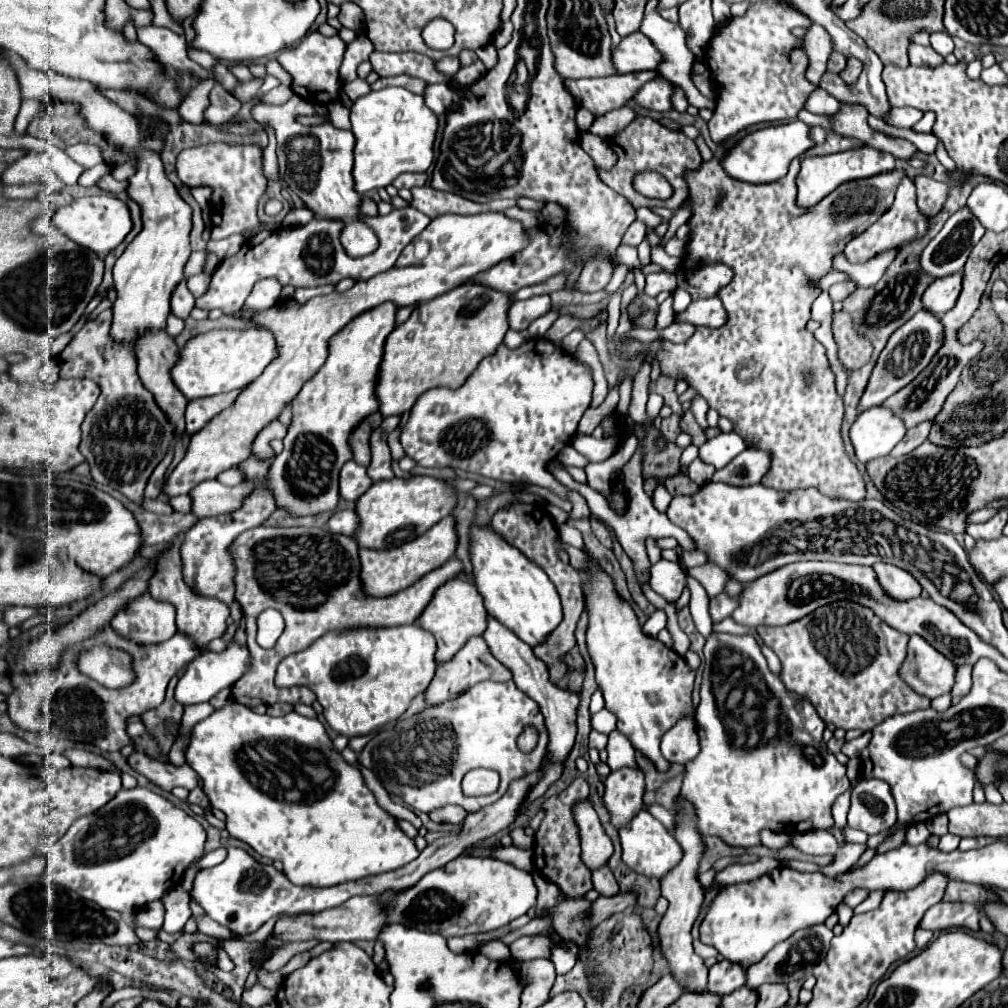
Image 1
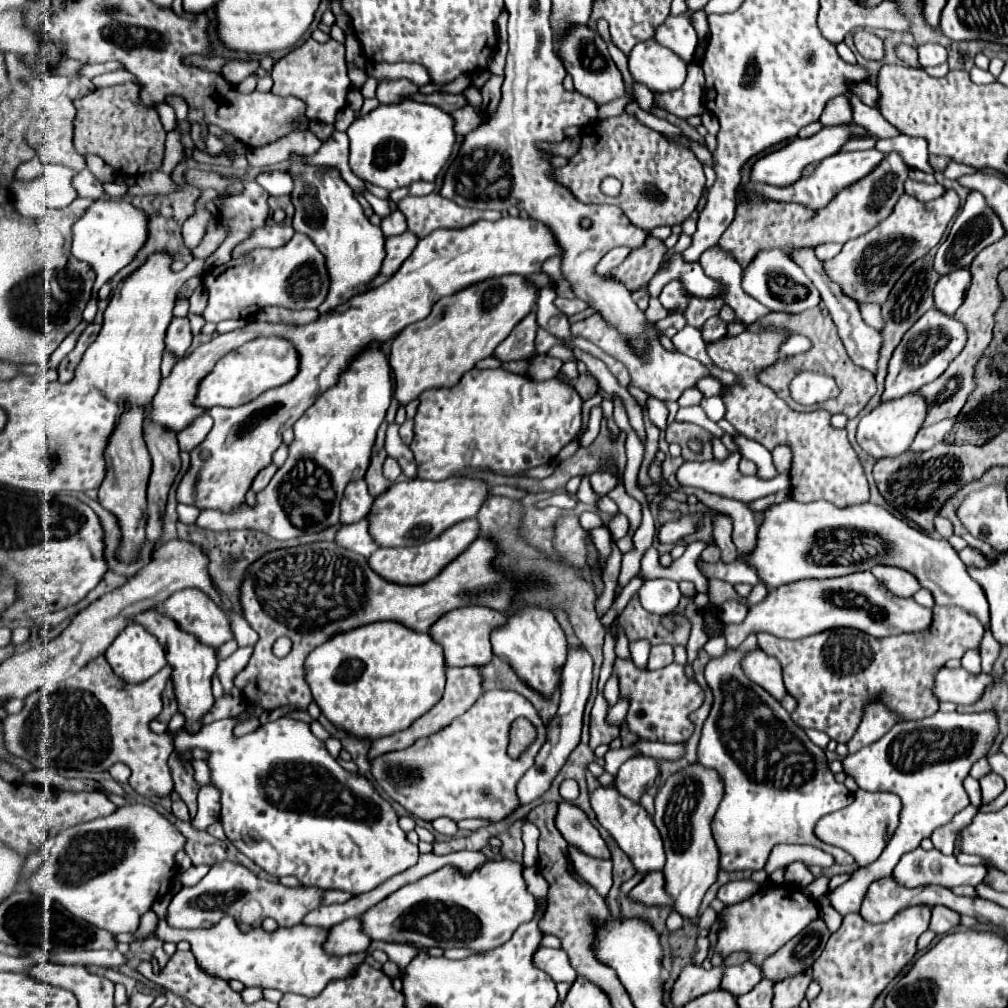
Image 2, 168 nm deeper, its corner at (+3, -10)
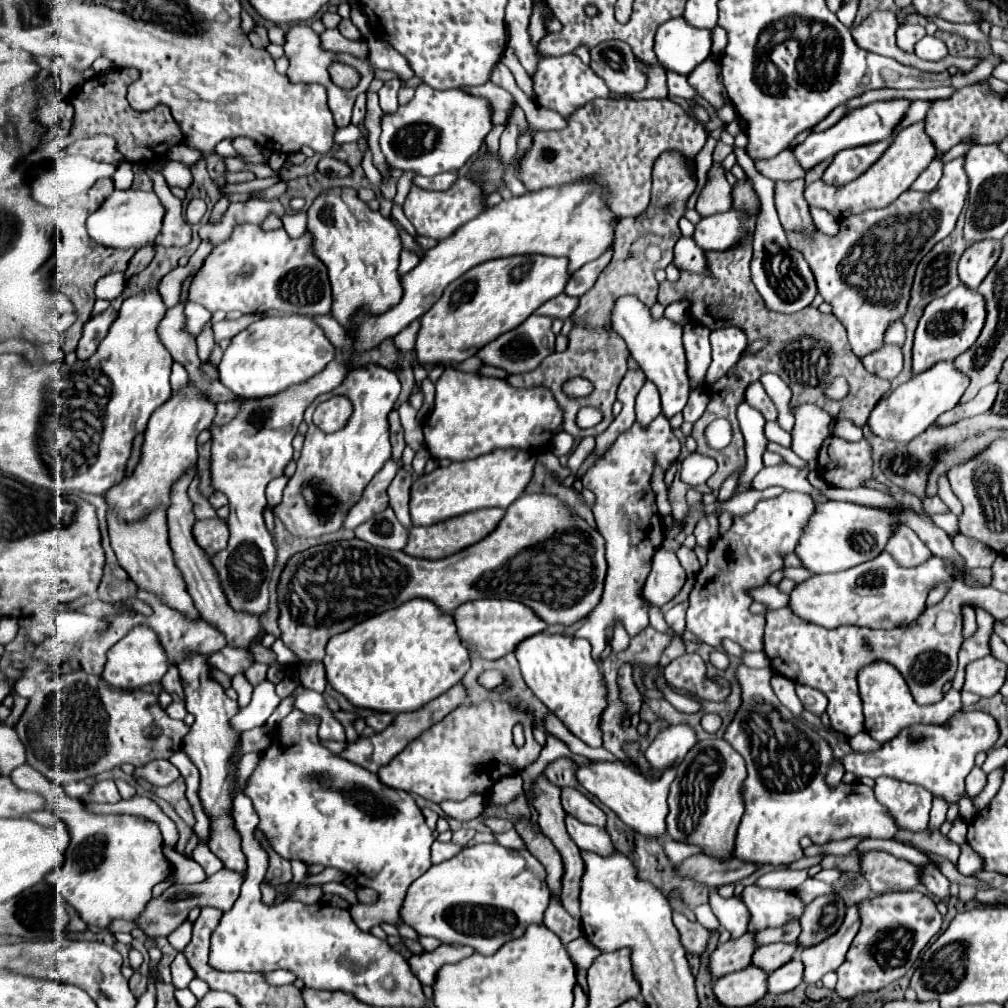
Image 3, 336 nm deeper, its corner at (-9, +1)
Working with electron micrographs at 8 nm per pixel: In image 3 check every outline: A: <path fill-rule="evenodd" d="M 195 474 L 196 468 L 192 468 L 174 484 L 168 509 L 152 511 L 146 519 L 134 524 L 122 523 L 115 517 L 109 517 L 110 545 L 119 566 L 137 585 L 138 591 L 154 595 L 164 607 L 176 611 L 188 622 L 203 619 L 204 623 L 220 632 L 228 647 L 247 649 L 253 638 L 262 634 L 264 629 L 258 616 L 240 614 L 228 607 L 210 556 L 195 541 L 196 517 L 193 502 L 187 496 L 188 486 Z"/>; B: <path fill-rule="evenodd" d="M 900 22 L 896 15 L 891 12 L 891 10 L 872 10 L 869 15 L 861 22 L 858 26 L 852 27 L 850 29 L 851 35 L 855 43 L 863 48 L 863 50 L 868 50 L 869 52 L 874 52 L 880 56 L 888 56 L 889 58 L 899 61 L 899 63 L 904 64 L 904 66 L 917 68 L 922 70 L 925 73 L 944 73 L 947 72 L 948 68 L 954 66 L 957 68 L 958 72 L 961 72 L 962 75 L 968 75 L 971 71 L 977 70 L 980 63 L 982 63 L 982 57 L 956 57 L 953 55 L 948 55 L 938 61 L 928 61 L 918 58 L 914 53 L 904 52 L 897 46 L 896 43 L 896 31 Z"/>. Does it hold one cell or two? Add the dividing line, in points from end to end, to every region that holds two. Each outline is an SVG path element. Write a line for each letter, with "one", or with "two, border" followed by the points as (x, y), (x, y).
A: two, border (165, 510), (168, 544), (173, 553), (174, 563), (181, 572), (186, 589), (200, 617)
B: one

